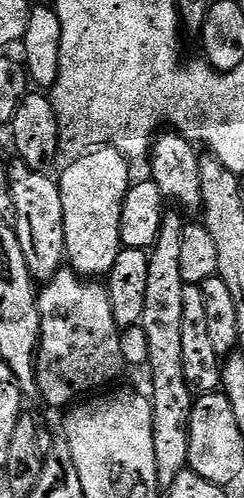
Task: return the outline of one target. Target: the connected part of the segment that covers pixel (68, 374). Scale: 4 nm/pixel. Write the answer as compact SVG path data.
M62 268L49 282L39 287L36 303L40 313L40 348L36 351L35 389L40 390L41 396L50 405L71 407L85 396L103 391L103 386L110 385L126 370L120 343L122 328L114 320L109 288L103 281L82 278L75 270Z

